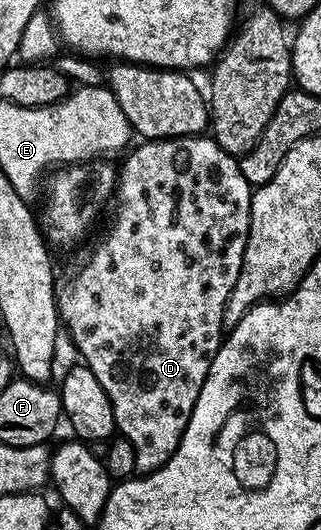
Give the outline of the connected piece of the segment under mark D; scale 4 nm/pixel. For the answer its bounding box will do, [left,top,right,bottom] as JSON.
[57,136,253,475]

